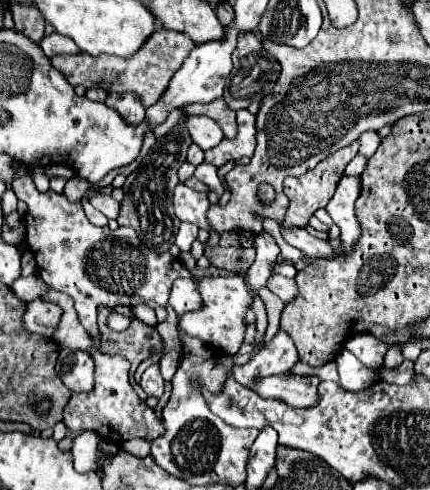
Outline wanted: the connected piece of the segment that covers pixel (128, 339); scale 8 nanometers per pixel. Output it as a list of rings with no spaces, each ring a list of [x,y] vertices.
[[[117,305],[117,307],[101,307],[99,315],[101,319],[97,319],[97,327],[101,329],[101,351],[105,353],[119,353],[125,355],[127,361],[131,361],[131,369],[135,373],[137,365],[151,357],[151,349],[155,347],[155,353],[161,351],[161,337],[157,333],[155,327],[149,327],[141,321],[133,321],[131,327],[123,333],[113,333],[107,327],[107,317],[109,313],[121,313],[121,315],[129,315],[131,309],[125,305]]]

